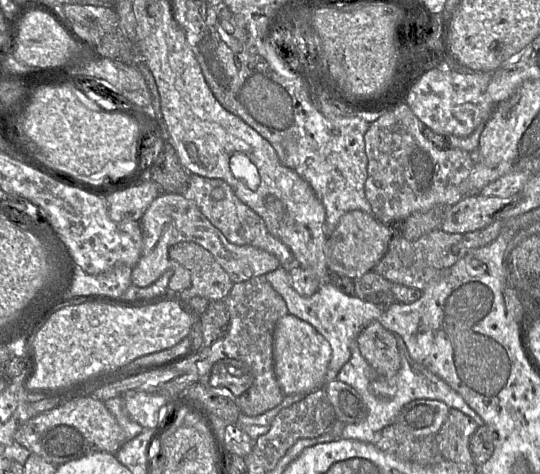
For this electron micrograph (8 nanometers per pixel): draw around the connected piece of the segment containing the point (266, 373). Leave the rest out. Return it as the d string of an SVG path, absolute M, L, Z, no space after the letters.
M263 276L234 283L224 303L229 314L229 330L211 346L201 348L199 382L209 391L232 400L241 413L262 415L279 407L284 397L274 372L273 333L278 320L289 314L286 303Z

